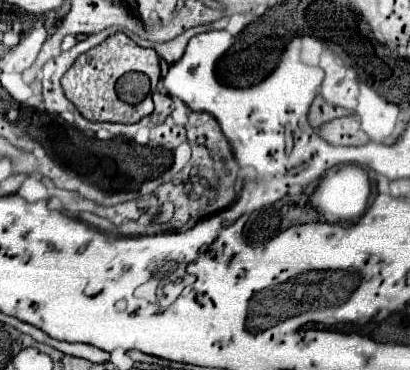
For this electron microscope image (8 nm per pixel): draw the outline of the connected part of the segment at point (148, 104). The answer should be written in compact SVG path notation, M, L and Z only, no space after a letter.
M118 31L118 33L110 35L104 43L94 47L92 51L78 57L78 61L66 71L66 75L62 79L62 89L64 89L66 97L74 103L74 107L88 121L136 123L154 111L154 103L150 99L144 99L144 103L130 105L130 103L116 99L116 89L114 89L116 79L118 79L118 75L128 73L128 71L142 71L150 77L150 81L158 83L158 79L160 79L160 57L152 55L152 49L140 47L126 33Z

